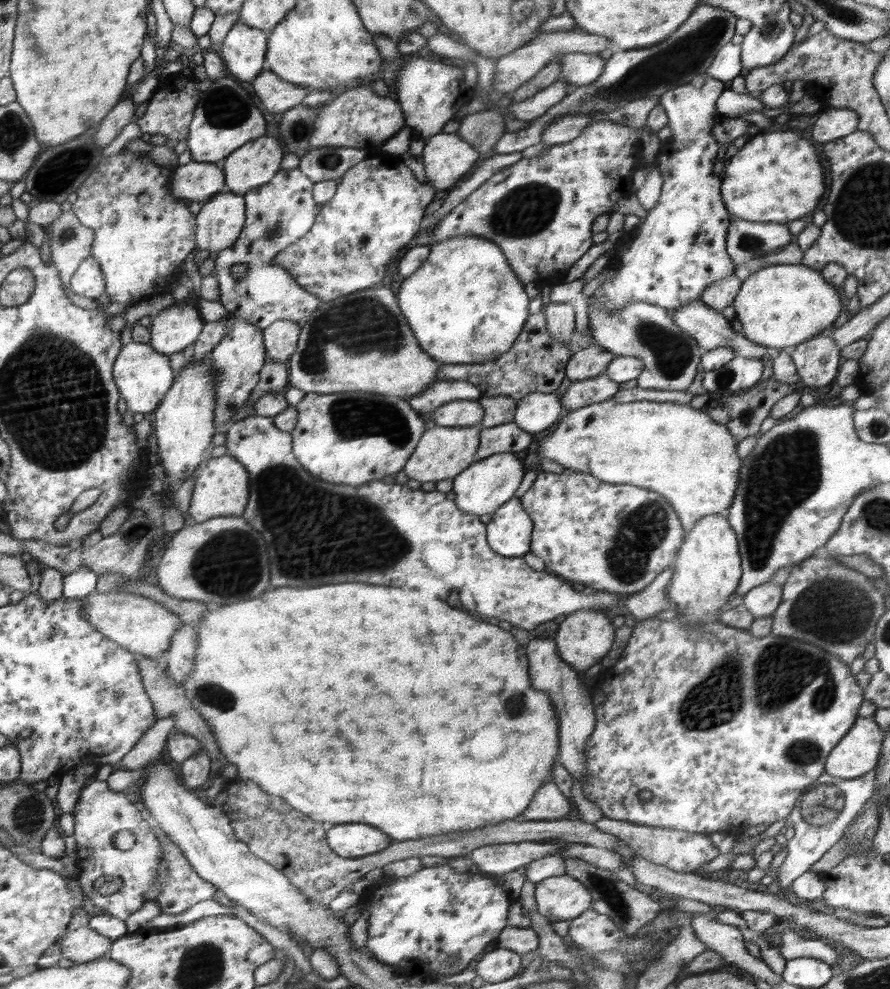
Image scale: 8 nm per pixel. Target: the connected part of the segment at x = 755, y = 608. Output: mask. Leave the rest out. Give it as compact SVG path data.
M768 581L748 592L743 598L743 605L755 619L770 616L780 606L782 595L782 587Z

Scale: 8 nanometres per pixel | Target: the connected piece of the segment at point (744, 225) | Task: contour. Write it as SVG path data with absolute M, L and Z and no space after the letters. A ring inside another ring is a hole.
M733 218L726 235L727 253L736 266L741 266L786 246L806 225L802 218L800 222L787 223L748 222Z

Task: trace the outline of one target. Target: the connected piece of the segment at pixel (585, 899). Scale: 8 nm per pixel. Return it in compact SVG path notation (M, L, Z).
M566 874L535 883L537 911L552 923L579 917L594 904L591 891Z

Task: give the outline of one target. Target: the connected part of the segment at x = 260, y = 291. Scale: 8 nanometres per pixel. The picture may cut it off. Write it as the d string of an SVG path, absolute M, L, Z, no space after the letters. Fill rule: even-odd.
M297 168L284 169L276 173L272 177L271 182L259 186L258 189L252 189L250 192L244 194L243 197L245 198L246 218L239 241L232 248L220 251L216 260L215 271L218 273L220 290L222 292L220 301L230 311L230 315L234 317L234 321L247 320L248 322L255 323L262 331L280 320L303 322L319 308L322 301L315 294L299 286L292 274L283 266L274 263L274 258L279 253L282 253L284 249L290 248L296 241L306 236L310 232L312 225L315 224L319 210L316 208L317 202L314 199L314 183L303 171ZM234 264L246 264L248 272L243 277L234 277L232 275L232 266Z

